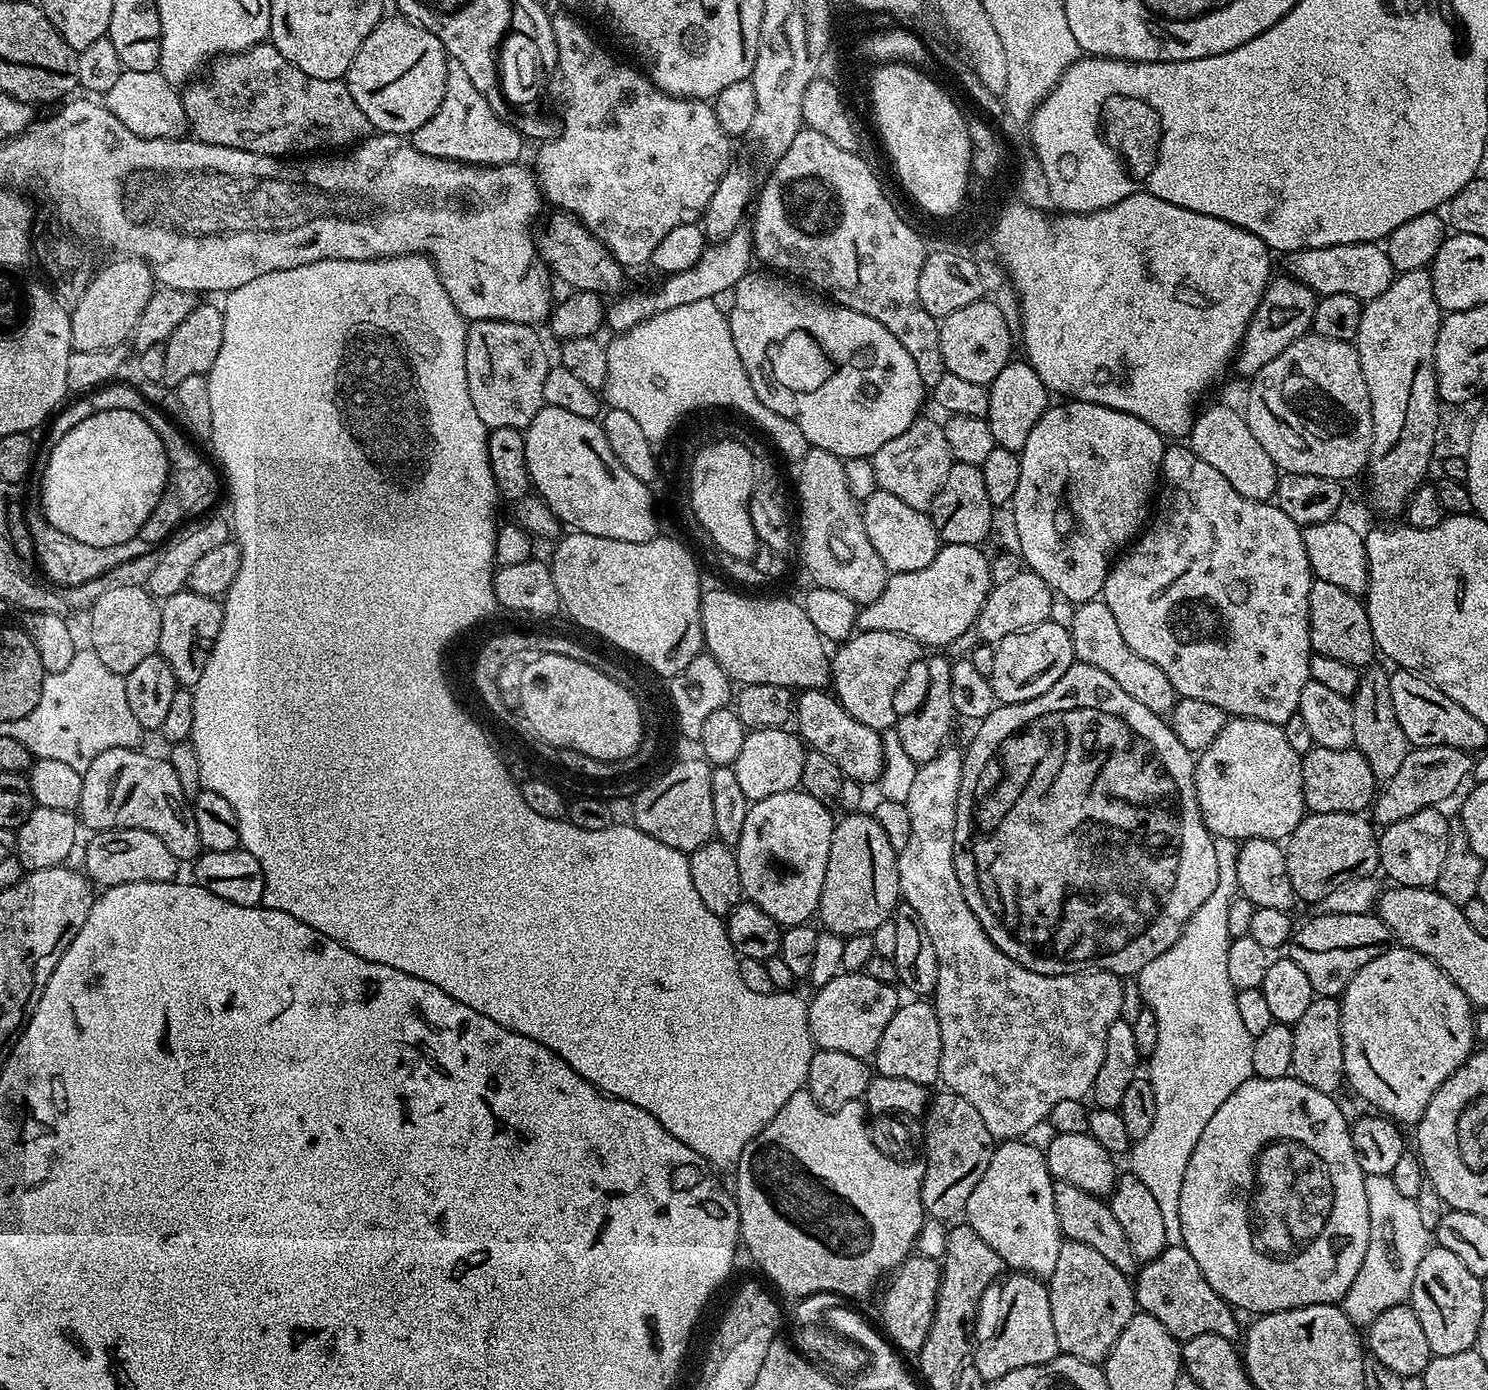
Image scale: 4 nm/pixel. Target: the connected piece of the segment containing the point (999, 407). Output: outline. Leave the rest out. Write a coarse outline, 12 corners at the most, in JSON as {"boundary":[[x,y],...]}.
{"boundary":[[1013,358],[987,385],[990,434],[1020,453],[1050,406],[1048,387]]}

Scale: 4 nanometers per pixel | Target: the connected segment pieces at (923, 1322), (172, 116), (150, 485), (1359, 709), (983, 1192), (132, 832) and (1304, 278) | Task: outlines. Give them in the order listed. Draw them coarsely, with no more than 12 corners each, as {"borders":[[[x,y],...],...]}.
{"borders":[[[913,1254],[880,1304],[892,1347],[919,1354],[940,1293],[941,1261]],[[125,69],[104,105],[139,137],[181,139],[183,97],[158,70]],[[134,410],[90,414],[42,475],[50,526],[139,537],[168,455]],[[1389,669],[1361,671],[1350,697],[1354,746],[1387,782],[1410,745]],[[1024,1138],[997,1143],[966,1222],[1009,1269],[1047,1278],[1054,1181]],[[150,830],[89,835],[83,871],[101,889],[175,881],[178,861]],[[1376,242],[1291,253],[1317,297],[1378,298],[1398,275]]]}

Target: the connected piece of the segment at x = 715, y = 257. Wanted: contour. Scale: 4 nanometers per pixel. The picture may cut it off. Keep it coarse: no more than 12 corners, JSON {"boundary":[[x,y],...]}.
{"boundary":[[741,226],[709,243],[690,270],[660,288],[617,295],[606,308],[613,333],[658,312],[731,293],[754,264]]}

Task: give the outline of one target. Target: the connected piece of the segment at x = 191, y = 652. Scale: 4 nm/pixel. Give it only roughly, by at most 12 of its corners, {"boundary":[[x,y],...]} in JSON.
{"boundary":[[185,590],[160,604],[158,655],[193,689],[222,630],[217,597]]}

